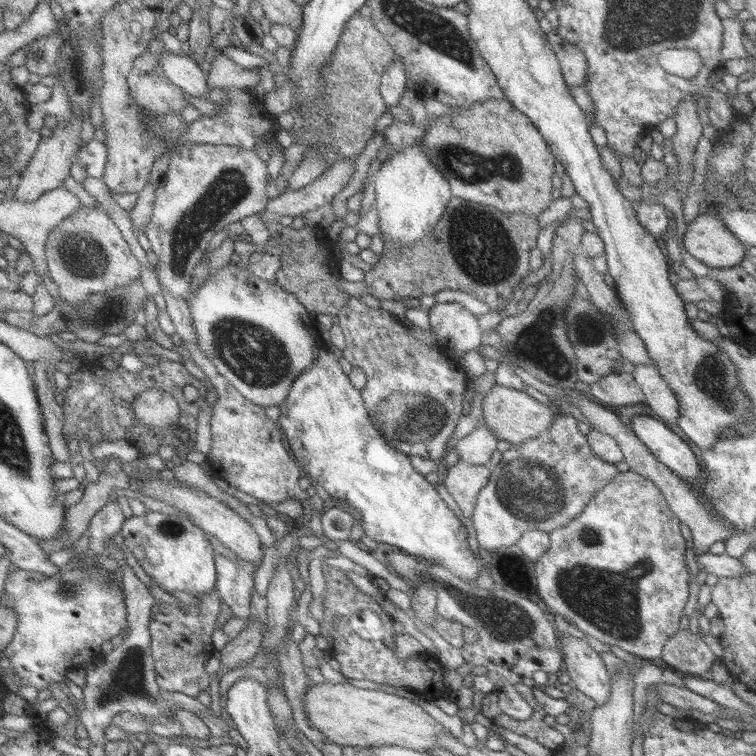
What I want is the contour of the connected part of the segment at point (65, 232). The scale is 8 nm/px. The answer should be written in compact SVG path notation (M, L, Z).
M97 207L77 208L51 228L44 244L44 259L48 276L57 286L58 302L67 302L73 308L81 304L87 294L127 286L139 277L140 264L121 238L115 222Z

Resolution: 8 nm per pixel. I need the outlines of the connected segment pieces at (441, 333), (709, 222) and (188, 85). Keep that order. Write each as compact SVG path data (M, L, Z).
M435 302L428 308L428 321L437 342L441 342L447 350L453 350L457 360L463 353L477 350L483 343L477 316L459 303Z
M708 210L687 223L685 233L681 238L683 250L689 252L689 256L693 256L695 260L699 260L703 266L707 268L726 269L738 265L741 259L745 257L745 244L741 244L741 240L737 240L729 230L725 228L725 224L721 224L721 220L717 218L712 210Z
M163 51L159 55L161 71L170 84L193 98L205 98L209 89L199 64L189 59L187 54L173 55Z

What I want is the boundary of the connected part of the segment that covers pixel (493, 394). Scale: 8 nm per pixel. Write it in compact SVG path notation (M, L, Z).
M493 385L482 396L481 424L497 435L497 440L505 440L516 445L527 439L536 437L541 431L549 428L549 424L557 414L557 409L545 406L529 397L523 391L518 391L502 385Z

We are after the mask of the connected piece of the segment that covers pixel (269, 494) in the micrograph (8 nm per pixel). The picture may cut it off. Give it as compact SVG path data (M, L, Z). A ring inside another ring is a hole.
M158 283L159 291L165 299L166 313L174 334L181 342L175 348L185 358L199 368L203 373L203 382L209 382L217 394L217 399L211 405L211 419L209 419L209 450L206 452L205 462L216 480L233 493L263 504L277 504L293 498L305 499L309 491L299 488L297 480L303 473L297 462L285 451L281 444L281 430L264 413L263 407L245 400L207 361L207 357L199 351L195 343L195 330L192 326L192 315L185 299L169 295Z

